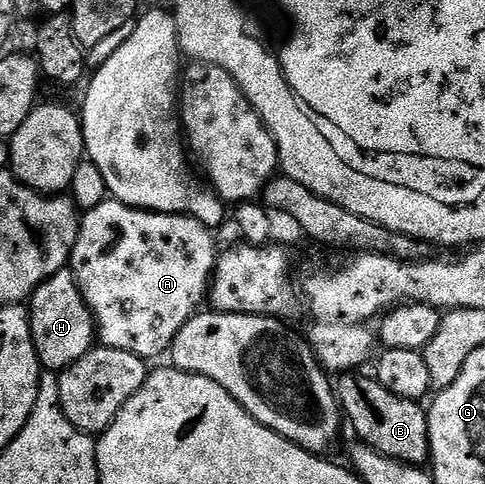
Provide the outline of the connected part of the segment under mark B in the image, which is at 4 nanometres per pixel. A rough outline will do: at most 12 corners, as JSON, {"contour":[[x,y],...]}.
{"contour":[[372,375],[335,380],[362,445],[404,464],[429,458],[429,417]]}

